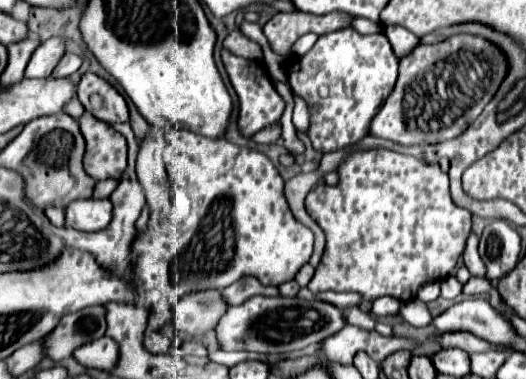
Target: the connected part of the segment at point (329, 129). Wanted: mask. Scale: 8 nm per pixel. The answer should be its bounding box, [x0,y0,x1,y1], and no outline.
[286,28,398,154]

